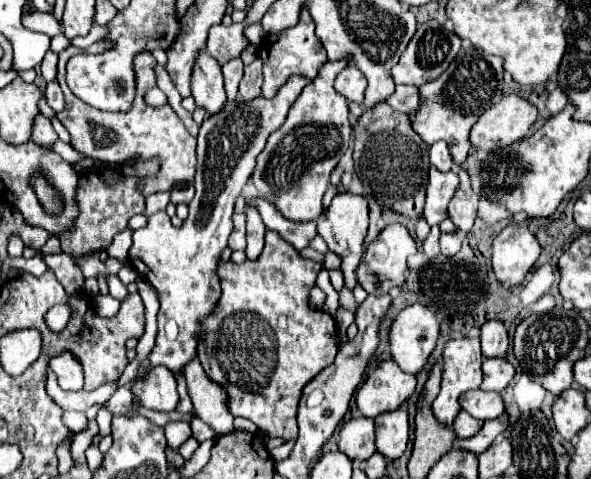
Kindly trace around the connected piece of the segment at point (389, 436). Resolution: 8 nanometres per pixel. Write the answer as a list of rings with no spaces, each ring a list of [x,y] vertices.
[[[399,406],[393,410],[393,414],[381,414],[381,418],[375,418],[375,430],[377,430],[377,452],[381,452],[385,458],[395,460],[399,458],[409,442],[409,416],[407,406]]]

